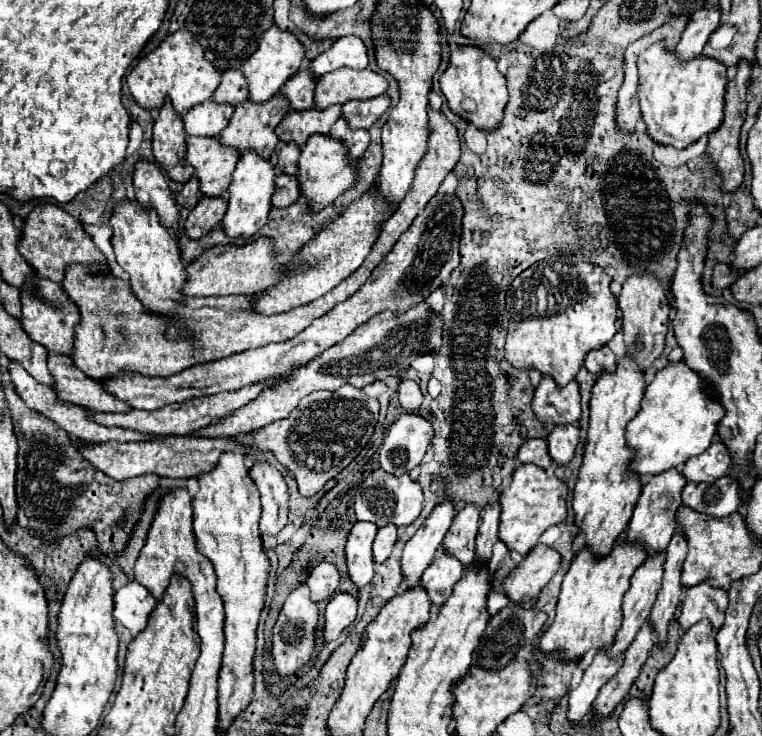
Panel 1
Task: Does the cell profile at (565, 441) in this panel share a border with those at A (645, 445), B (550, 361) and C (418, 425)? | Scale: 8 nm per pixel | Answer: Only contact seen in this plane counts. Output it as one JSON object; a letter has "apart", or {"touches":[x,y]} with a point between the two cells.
{"A":"apart","B":"apart","C":"apart"}

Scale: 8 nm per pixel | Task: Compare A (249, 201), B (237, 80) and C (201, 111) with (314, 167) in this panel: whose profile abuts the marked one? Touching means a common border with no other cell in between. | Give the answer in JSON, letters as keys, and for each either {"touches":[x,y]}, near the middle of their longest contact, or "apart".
{"A":"apart","B":"apart","C":"apart"}

